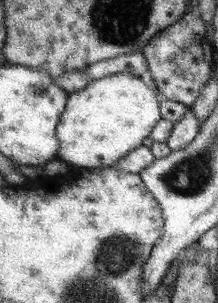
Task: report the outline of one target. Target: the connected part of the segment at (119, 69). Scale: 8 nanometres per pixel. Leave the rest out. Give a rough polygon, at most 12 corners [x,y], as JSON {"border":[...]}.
{"border":[[142,51],[120,54],[85,68],[88,80],[117,73],[154,84]]}

